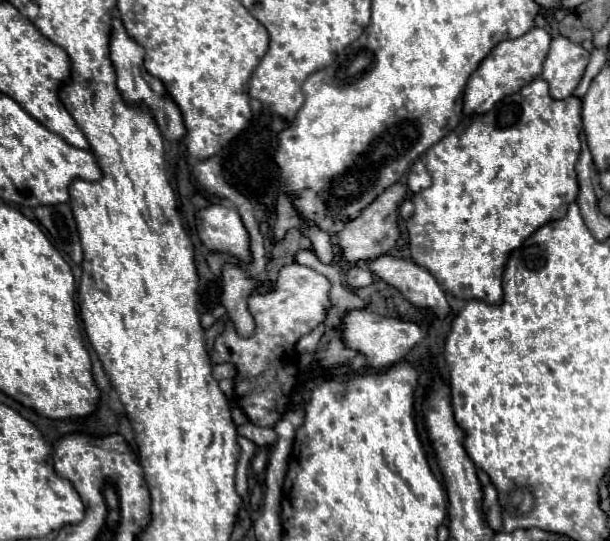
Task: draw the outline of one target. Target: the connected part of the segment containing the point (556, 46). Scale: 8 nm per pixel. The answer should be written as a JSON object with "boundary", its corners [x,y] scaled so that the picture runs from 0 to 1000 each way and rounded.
{"boundary":[[[925,65],[908,68],[889,131],[889,142],[902,157],[902,176],[908,183],[934,179],[948,161],[964,113],[967,94],[951,79],[941,79]]]}

